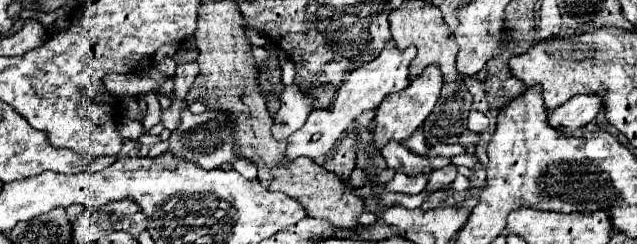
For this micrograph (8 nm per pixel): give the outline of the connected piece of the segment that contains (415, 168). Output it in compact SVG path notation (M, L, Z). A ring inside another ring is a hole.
M391 140L389 144L385 144L381 148L381 156L385 158L387 166L391 166L397 172L405 172L409 176L417 176L417 174L421 174L427 168L433 170L435 166L443 168L443 166L449 164L449 158L425 158L425 156L417 156L417 154L413 154L411 150L407 150L397 140Z

